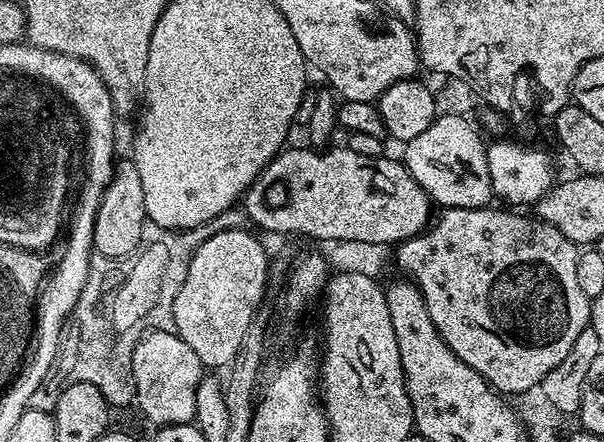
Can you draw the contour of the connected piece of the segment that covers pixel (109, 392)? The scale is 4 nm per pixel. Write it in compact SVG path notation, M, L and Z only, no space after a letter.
M146 222L137 249L129 256L114 258L94 254L89 259L87 286L83 286L83 294L79 294L79 302L75 302L75 310L65 325L55 371L47 378L43 378L39 390L31 394L29 406L35 410L53 413L61 391L75 382L91 382L91 386L96 386L114 409L132 405L135 400L132 352L150 330L157 329L170 333L174 331L173 307L179 294L179 286L183 286L183 278L187 278L187 270L195 250L213 235L214 231L212 223L200 224L198 228L174 230Z

